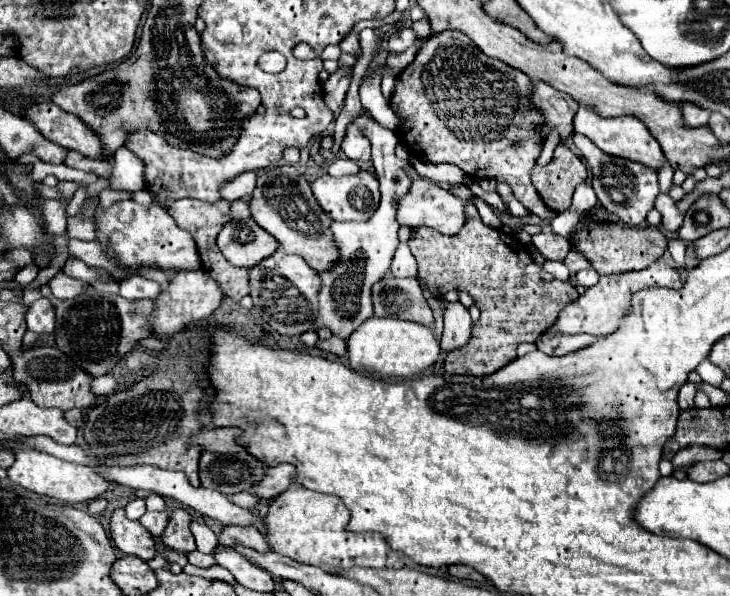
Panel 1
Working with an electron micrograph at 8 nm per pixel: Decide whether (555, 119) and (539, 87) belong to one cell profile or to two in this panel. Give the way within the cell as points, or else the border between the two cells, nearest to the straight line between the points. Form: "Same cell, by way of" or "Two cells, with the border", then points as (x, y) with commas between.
Same cell, by way of (551, 110)

